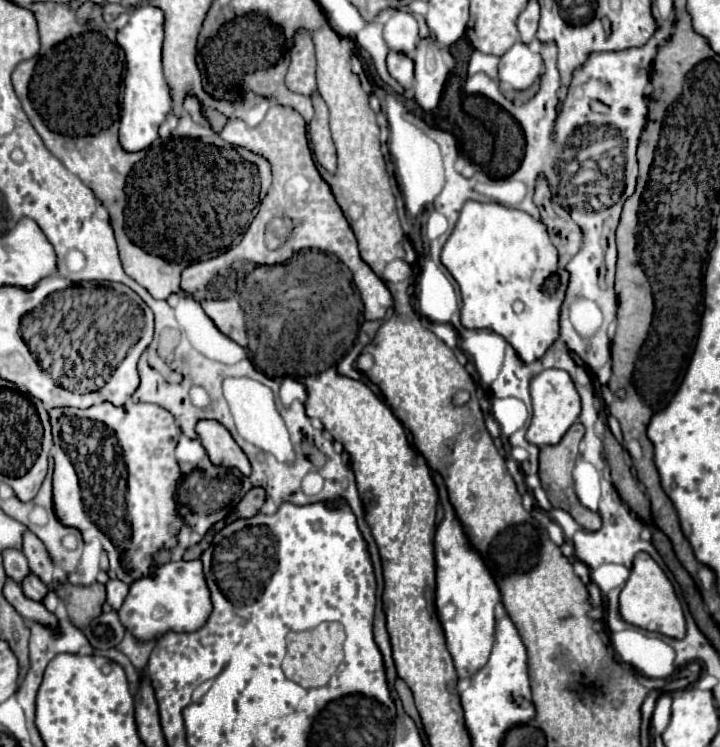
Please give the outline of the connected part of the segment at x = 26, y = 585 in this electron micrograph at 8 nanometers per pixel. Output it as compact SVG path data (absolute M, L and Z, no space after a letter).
M28 573L28 575L22 579L20 587L22 587L24 595L26 595L28 599L32 599L32 601L42 601L42 597L44 597L46 591L48 591L48 587L46 587L34 573Z

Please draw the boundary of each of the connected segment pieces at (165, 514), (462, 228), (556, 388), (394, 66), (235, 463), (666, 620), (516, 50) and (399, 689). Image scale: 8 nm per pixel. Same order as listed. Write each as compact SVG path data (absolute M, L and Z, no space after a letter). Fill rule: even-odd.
M100 403L88 409L54 407L48 411L52 435L54 435L54 513L66 527L74 527L82 533L84 543L100 539L102 549L108 555L114 575L132 585L142 577L150 577L158 565L154 555L178 545L178 533L184 527L182 515L176 509L176 489L182 479L180 465L174 457L174 449L180 439L180 429L174 425L170 411L152 403L136 403L114 407L112 403Z
M466 201L466 205L462 207L462 213L460 213L460 219L452 231L452 235L448 237L444 249L442 249L442 265L450 271L450 275L456 279L458 287L460 287L460 295L462 295L462 309L460 309L460 321L466 329L490 329L498 335L502 335L516 351L516 355L524 361L524 363L534 363L538 361L548 349L550 345L558 339L560 335L560 307L562 307L562 301L566 297L566 287L568 287L568 273L566 271L560 271L558 267L558 251L556 247L552 245L550 241L550 235L548 235L548 229L546 225L542 225L542 221L536 221L532 215L528 215L526 211L520 211L520 209L510 209L510 207L504 207L500 203L478 203L478 201ZM520 301L522 307L514 307L514 303Z
M546 369L532 379L530 395L532 395L532 421L530 421L526 439L536 447L560 443L560 439L578 421L578 415L580 415L580 395L570 375L562 369Z
M390 51L388 53L388 59L386 59L386 65L388 65L388 71L390 75L404 87L412 87L412 81L414 81L414 63L408 55L404 53L394 53Z
M198 421L196 433L214 465L222 465L226 469L234 467L244 477L250 475L250 463L244 451L236 445L236 441L224 425L220 425L218 421Z
M638 553L634 559L630 577L620 593L620 615L626 623L634 627L662 633L672 639L682 639L686 633L682 605L674 593L674 587L666 577L666 573L660 569L660 565L648 553Z
M522 41L514 43L510 51L500 57L500 65L498 65L500 81L518 91L528 89L540 77L540 71L542 71L540 55L534 53Z
M398 679L398 681L394 683L394 687L396 687L396 693L398 693L400 701L402 701L404 711L406 711L410 717L416 719L416 717L418 717L418 711L416 711L416 707L414 707L414 699L412 699L412 693L410 693L408 685L406 685L402 679Z

